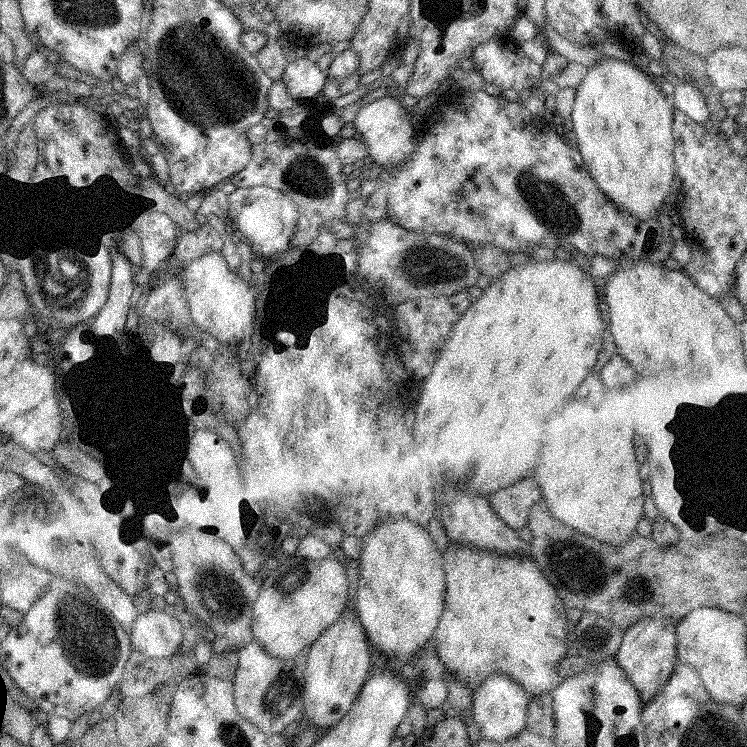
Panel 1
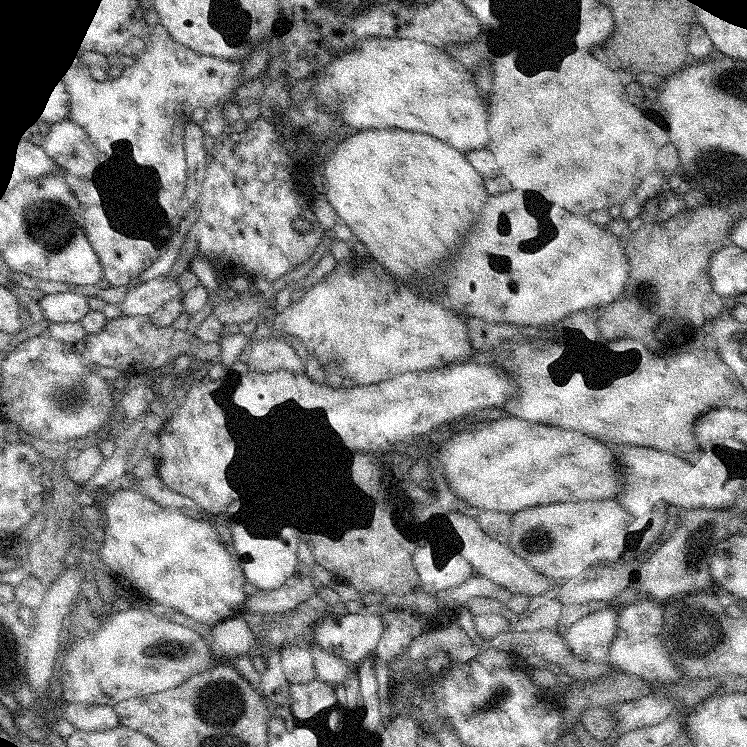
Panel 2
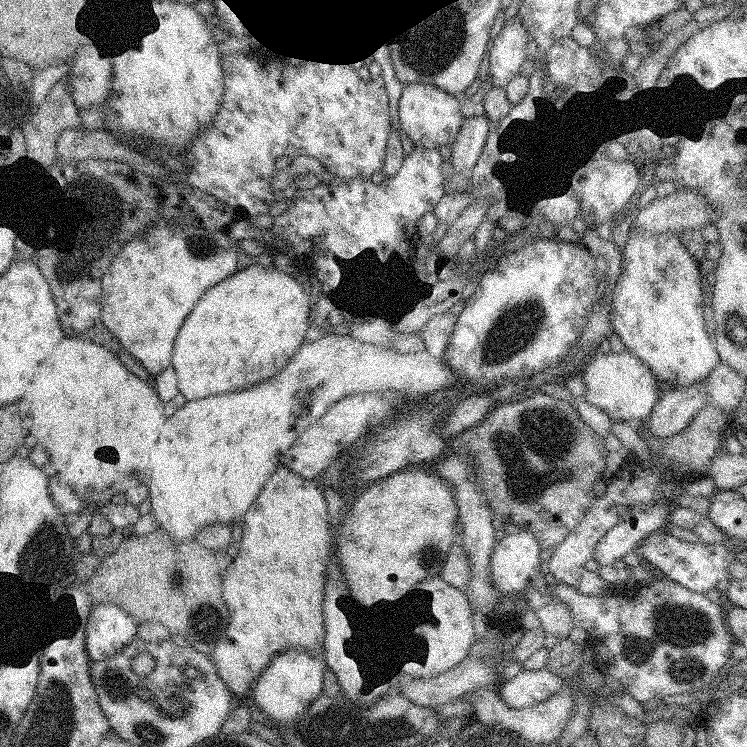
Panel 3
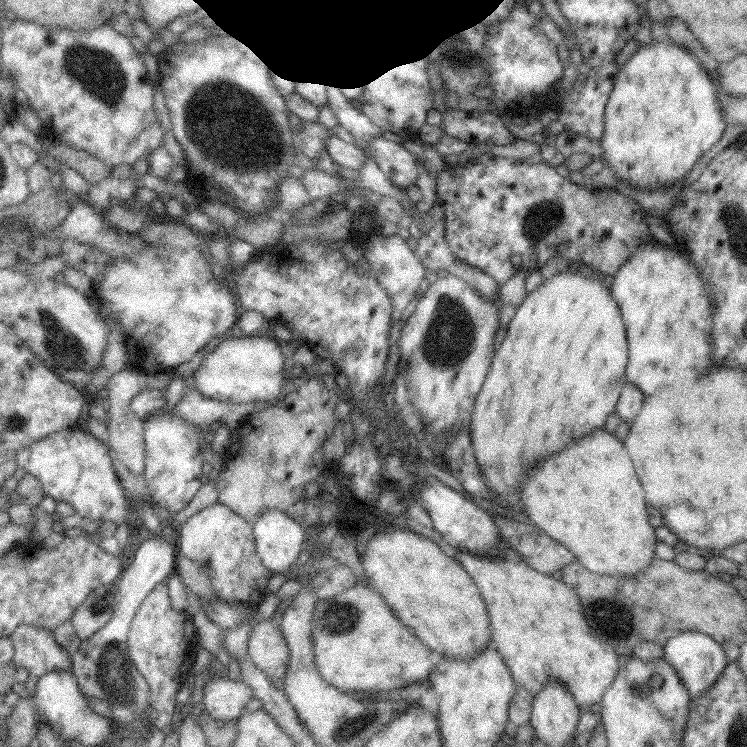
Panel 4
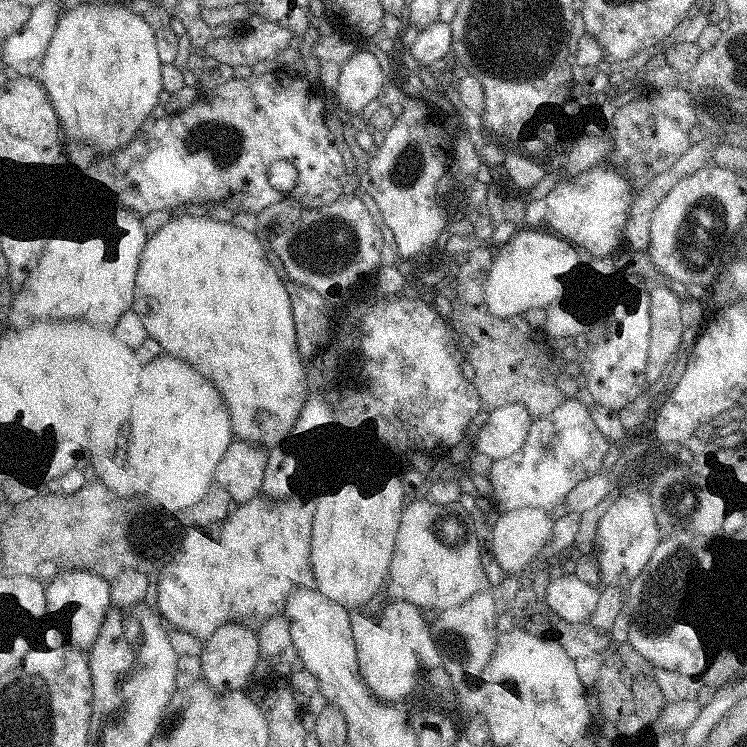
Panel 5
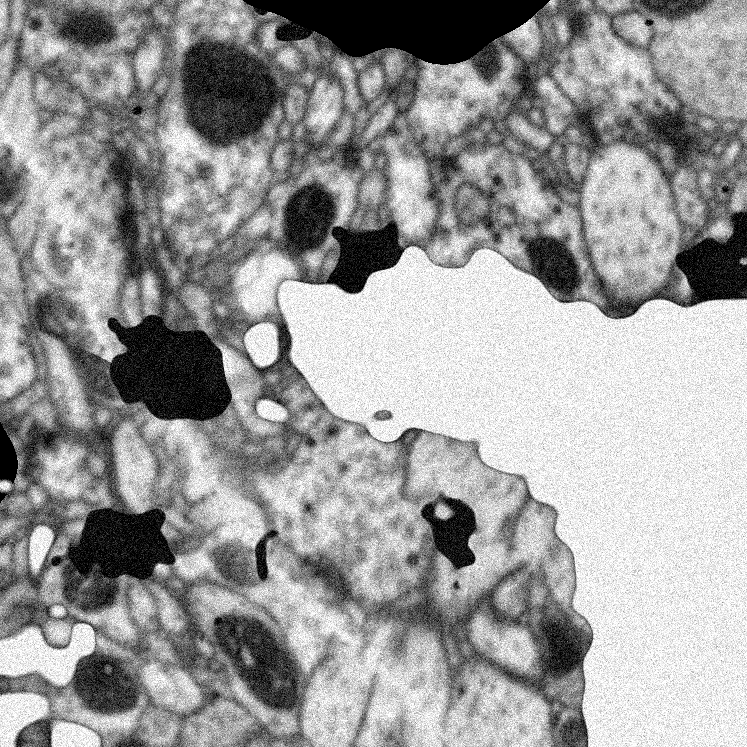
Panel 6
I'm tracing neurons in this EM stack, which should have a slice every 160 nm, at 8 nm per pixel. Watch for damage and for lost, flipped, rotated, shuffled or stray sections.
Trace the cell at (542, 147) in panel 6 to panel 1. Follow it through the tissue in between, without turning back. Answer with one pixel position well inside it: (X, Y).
(503, 65)

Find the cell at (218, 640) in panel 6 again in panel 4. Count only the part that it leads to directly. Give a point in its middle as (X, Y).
(267, 649)

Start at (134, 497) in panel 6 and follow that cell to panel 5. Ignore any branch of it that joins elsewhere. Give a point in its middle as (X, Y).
(666, 333)

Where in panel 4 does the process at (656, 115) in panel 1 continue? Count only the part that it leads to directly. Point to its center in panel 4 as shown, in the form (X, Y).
(662, 118)

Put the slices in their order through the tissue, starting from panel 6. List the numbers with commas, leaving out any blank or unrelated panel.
6, 1, 5, 4, 2, 3

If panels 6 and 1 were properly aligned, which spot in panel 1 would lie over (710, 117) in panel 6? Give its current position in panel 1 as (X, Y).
(694, 50)

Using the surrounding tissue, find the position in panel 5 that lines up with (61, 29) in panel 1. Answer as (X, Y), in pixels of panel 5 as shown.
(657, 12)

